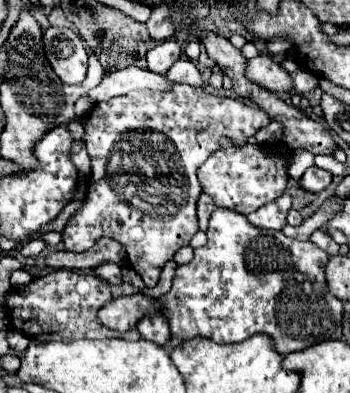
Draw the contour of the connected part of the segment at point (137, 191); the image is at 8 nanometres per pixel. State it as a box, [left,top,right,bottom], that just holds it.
[63,83,271,287]

